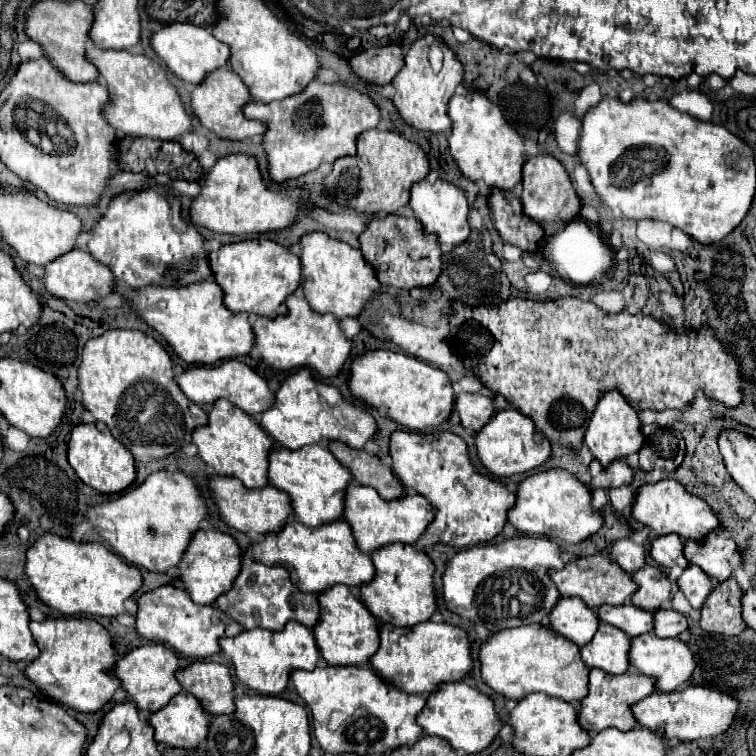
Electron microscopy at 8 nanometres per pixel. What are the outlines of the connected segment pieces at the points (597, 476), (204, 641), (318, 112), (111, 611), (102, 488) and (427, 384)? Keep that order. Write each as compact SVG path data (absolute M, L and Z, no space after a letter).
M618 458L608 466L602 466L600 462L592 460L590 474L592 474L592 488L604 488L604 490L630 484L634 476L632 468L626 464L624 458Z
M172 584L160 586L152 592L146 592L138 598L138 614L136 614L136 630L148 642L158 642L174 648L176 652L192 658L208 658L220 652L220 638L236 636L244 626L232 620L228 614L218 610L216 606L200 606L192 602L190 594Z
M312 80L304 94L296 94L292 98L270 104L258 100L248 102L244 106L244 114L252 120L266 122L268 126L264 134L264 148L270 158L270 178L274 182L300 178L302 174L316 170L320 164L334 164L342 156L352 156L356 152L356 138L364 130L376 128L380 122L380 110L368 94L340 82L324 84L318 80Z
M44 534L36 546L26 552L26 576L32 582L38 598L66 616L108 616L126 614L124 602L142 588L142 572L126 564L104 544L74 542L56 534Z
M102 422L74 426L68 442L68 462L84 484L102 494L118 494L136 480L134 456L116 438L112 438L108 426Z
M372 350L352 362L350 392L372 408L388 406L388 416L410 430L440 426L454 412L454 390L446 372L428 366L408 354Z

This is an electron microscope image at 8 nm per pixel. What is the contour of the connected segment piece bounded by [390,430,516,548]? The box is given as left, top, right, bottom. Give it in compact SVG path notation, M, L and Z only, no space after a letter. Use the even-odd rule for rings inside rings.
M398 430L390 438L390 456L392 456L392 470L404 484L406 492L422 494L438 510L434 522L426 528L428 534L440 536L440 540L444 544L450 544L456 548L466 548L466 546L490 542L504 530L504 526L508 522L508 510L516 504L516 492L510 492L502 482L496 482L496 480L480 474L470 460L468 444L460 436L456 436L452 432L416 434L416 432Z

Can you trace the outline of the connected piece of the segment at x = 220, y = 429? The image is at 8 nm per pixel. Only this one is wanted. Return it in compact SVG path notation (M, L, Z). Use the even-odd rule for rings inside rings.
M224 398L214 402L208 420L210 422L206 426L194 430L192 434L192 442L198 446L200 458L218 476L234 476L242 480L246 488L268 486L268 454L274 448L274 442L272 438L268 438L268 434L264 434L262 426L250 414Z

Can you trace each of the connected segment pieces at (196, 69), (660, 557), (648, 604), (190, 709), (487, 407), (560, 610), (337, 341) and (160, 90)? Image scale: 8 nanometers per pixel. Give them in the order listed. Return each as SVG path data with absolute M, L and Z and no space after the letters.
M176 22L176 24L170 24L158 32L154 32L152 36L152 48L156 50L156 54L166 62L166 66L184 82L188 84L200 84L204 82L204 78L220 68L220 66L226 66L228 64L228 58L230 58L230 48L216 40L214 34L204 28L204 26L194 26L190 22Z
M676 534L658 536L650 546L650 556L664 568L690 566L690 562L684 558L684 540Z
M648 564L646 568L632 574L634 582L638 582L636 594L630 598L634 606L640 606L644 610L658 610L664 602L670 602L674 594L678 592L678 584L668 580L666 570L662 570L656 564Z
M186 692L186 694L178 694L176 698L172 698L172 702L168 702L168 706L152 714L150 726L154 726L154 732L156 732L154 738L158 742L164 742L176 748L196 748L202 740L206 740L210 720L212 716L202 708L202 704L196 698L192 698L192 694Z
M458 394L456 410L462 420L462 426L476 432L484 428L490 422L490 418L496 414L490 394Z
M562 598L550 614L550 628L578 646L588 644L600 626L598 614L580 598Z
M300 290L286 300L284 314L278 314L270 320L258 316L252 328L256 334L256 350L262 354L266 364L280 370L310 368L316 374L330 378L344 368L344 362L348 360L352 350L352 342L342 332L338 318L332 314L314 312Z
M92 48L88 50L88 60L100 70L100 78L108 84L112 102L106 106L104 116L118 132L154 140L178 140L182 134L192 132L192 120L164 66L126 50Z

